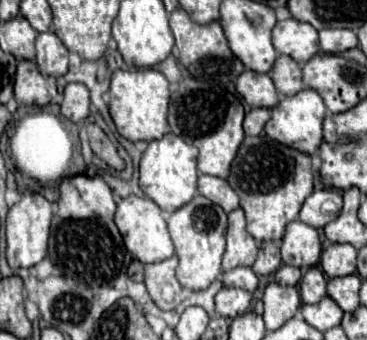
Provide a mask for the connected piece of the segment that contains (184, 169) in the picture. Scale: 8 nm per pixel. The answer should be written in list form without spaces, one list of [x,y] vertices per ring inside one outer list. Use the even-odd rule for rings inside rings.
[[[172,133],[164,135],[162,139],[150,141],[146,151],[142,153],[140,189],[160,207],[162,217],[166,221],[166,227],[168,227],[168,217],[176,209],[180,209],[182,205],[192,201],[192,197],[198,193],[198,187],[196,187],[196,179],[198,179],[196,157],[198,157],[196,147],[188,145],[184,139],[180,139],[178,135],[172,135]]]

